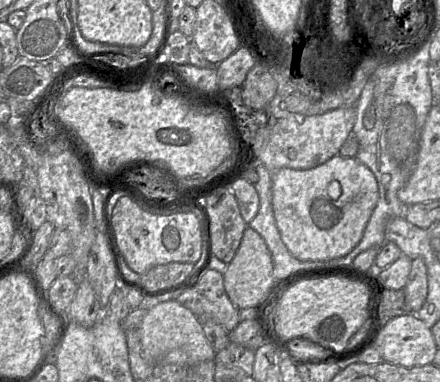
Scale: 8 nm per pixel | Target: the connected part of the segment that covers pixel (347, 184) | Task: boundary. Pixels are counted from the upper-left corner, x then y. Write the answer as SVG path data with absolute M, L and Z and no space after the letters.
M337 154L325 163L311 169L282 168L272 172L272 204L275 221L281 235L281 239L289 252L302 261L324 261L343 257L348 254L361 240L365 227L375 209L379 199L379 189L373 172L356 157L345 158Z

